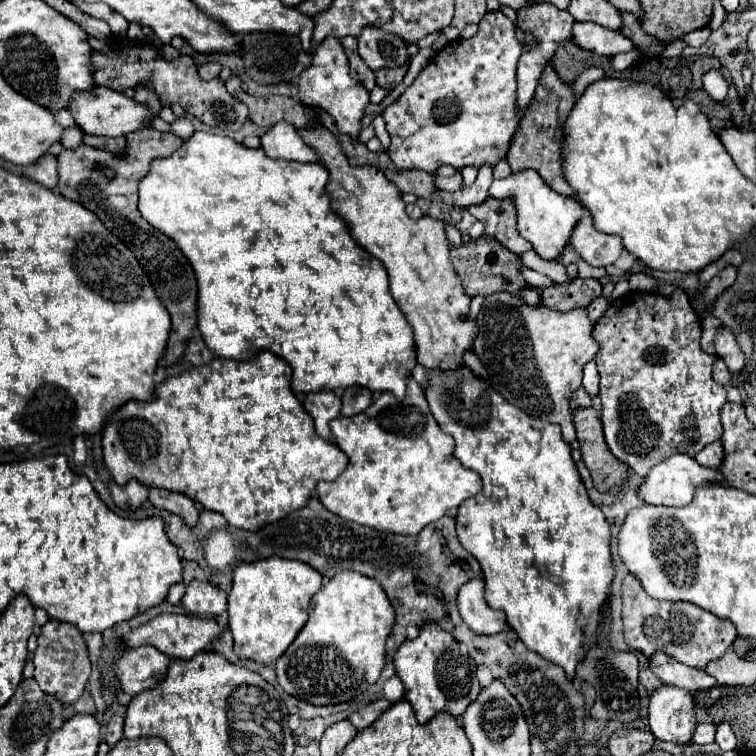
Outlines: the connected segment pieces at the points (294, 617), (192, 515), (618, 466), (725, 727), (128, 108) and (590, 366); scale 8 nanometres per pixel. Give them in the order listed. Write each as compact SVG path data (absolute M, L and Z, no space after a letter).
M266 558L234 568L234 584L228 594L228 628L234 636L234 652L260 664L276 662L308 620L310 598L322 586L322 576L304 562Z
M150 488L148 500L150 500L152 506L156 506L156 508L162 508L162 510L168 510L168 512L172 512L172 514L182 516L182 520L184 520L188 526L194 526L196 520L198 520L198 514L200 514L200 512L196 510L194 500L190 500L186 494Z
M576 408L572 412L574 426L580 442L580 452L586 468L592 474L592 482L600 492L614 492L624 482L628 466L608 450L604 442L600 414L590 408Z
M720 722L715 734L715 742L722 750L736 750L736 736L728 722Z
M94 86L92 90L76 92L68 102L68 110L84 134L98 134L98 136L112 136L112 138L126 136L132 130L148 126L152 118L150 110L138 104L134 98L126 98L122 92L104 86Z
M588 362L588 364L584 366L584 380L582 380L582 386L586 388L586 392L588 392L590 396L598 394L598 380L600 380L600 376L598 376L596 362Z

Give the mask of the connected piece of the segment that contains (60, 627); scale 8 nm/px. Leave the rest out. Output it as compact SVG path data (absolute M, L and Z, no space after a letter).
M48 620L40 630L38 648L34 652L34 666L36 666L34 678L46 694L54 694L62 698L62 702L66 704L76 702L82 696L92 672L92 664L90 664L90 656L88 656L88 648L82 632L74 624Z

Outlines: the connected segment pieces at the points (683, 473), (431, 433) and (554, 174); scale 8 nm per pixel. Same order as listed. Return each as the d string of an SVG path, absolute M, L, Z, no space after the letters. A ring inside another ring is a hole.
M674 454L674 456L666 458L664 462L656 464L648 472L648 476L638 486L638 496L644 500L644 504L662 504L662 506L680 508L680 506L688 506L692 502L694 488L700 486L702 482L724 482L724 478L722 478L722 474L718 474L718 470L702 468L688 454Z
M408 376L406 382L408 390L404 402L398 398L378 398L362 414L350 418L338 416L330 422L332 440L338 440L338 448L348 456L348 468L334 482L318 482L316 492L322 506L340 518L380 532L414 536L430 522L442 518L450 508L458 508L460 502L476 496L482 490L482 480L476 472L466 470L452 458L454 440L436 426L418 382L412 376Z
M546 64L540 76L540 82L536 86L534 98L530 100L506 154L506 160L512 166L512 172L518 172L522 168L534 168L552 190L566 196L574 196L574 190L566 184L560 170L560 138L562 138L562 120L570 114L574 102L576 98L572 94L572 88L556 76L550 64Z

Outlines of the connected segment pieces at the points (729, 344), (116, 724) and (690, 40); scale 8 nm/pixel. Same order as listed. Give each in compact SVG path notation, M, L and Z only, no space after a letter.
M718 328L716 336L714 336L714 348L716 348L716 356L720 356L730 372L740 372L744 366L744 354L740 350L740 346L734 340L734 334L728 328Z
M114 714L114 716L110 718L110 722L108 722L108 730L106 730L106 742L108 742L110 746L114 746L114 744L124 736L124 732L122 732L122 724L124 724L124 718L122 718L122 716Z
M702 28L702 30L694 30L694 32L686 34L684 42L686 42L688 46L700 48L702 44L706 44L706 42L708 42L708 38L710 38L710 28Z

